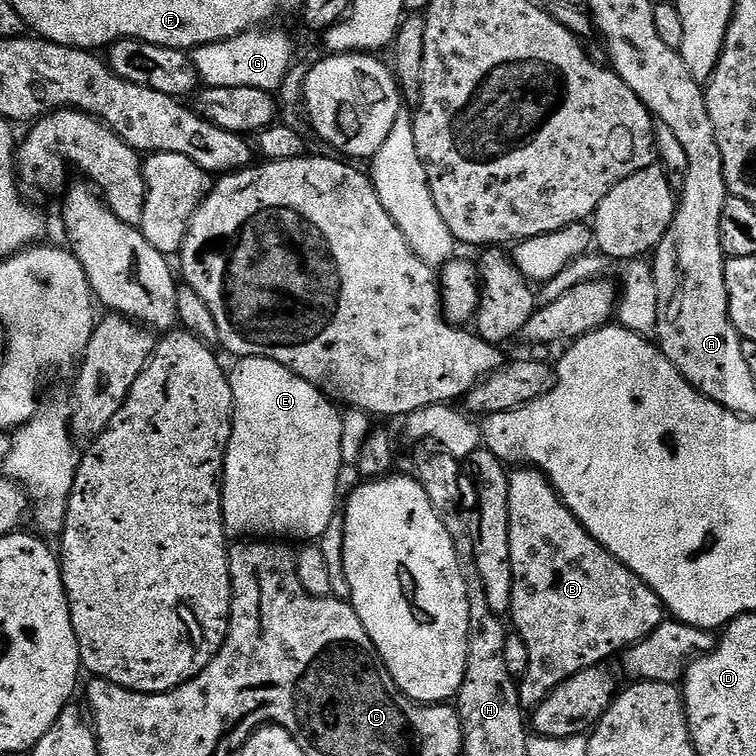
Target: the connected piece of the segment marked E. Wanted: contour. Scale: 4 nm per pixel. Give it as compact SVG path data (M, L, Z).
M259 358L258 366L260 380L232 380L236 410L232 414L232 437L222 477L224 531L229 537L236 536L232 538L319 541L338 512L336 483L340 480L340 467L345 463L342 458L344 417L341 409L324 393L310 386L310 382L298 378L298 374L286 366L270 358Z

